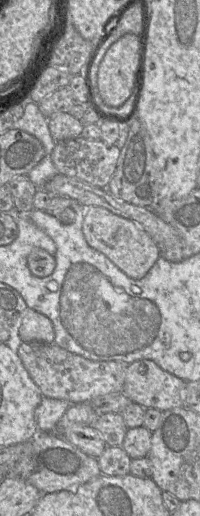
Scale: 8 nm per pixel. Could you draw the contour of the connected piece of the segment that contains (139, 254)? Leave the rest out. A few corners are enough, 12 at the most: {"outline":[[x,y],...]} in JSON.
{"outline":[[84,206],[82,232],[132,279],[160,248],[137,223]]}

